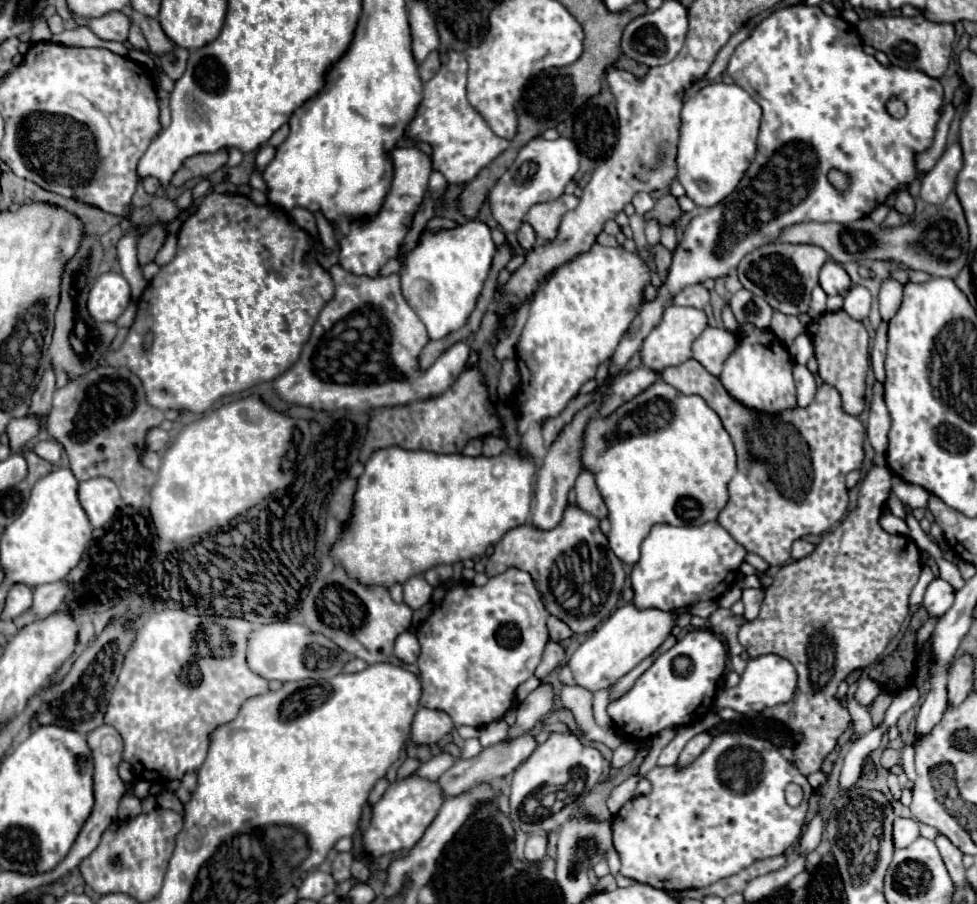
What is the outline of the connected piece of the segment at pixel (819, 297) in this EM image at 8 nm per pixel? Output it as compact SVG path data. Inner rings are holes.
M816 287L812 291L812 301L810 301L810 313L808 315L810 317L818 317L824 311L826 311L826 293L820 287Z

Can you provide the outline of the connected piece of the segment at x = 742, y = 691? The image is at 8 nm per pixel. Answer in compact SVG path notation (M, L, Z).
M762 655L758 659L748 659L748 665L740 677L740 683L732 689L722 689L714 701L718 707L730 707L744 715L756 715L768 707L790 703L796 691L796 671L794 667L778 655Z

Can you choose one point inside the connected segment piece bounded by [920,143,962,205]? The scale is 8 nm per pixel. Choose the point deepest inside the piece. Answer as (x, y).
(938, 183)

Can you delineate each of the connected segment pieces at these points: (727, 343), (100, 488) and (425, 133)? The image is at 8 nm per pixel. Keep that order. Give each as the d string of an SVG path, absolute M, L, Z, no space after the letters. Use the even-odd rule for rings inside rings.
M708 327L692 345L692 357L714 377L722 373L726 359L736 349L738 339L726 329Z
M92 477L78 485L78 499L94 527L102 527L112 519L120 505L120 489L106 477Z
M450 51L448 63L440 67L440 73L436 73L428 85L424 85L424 99L414 121L406 127L408 137L432 145L432 165L446 177L448 183L472 181L494 157L498 157L510 145L506 139L498 137L486 119L468 103L466 69L466 55Z

